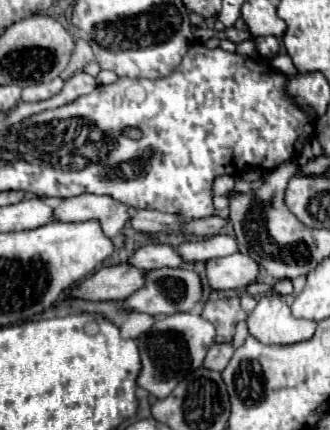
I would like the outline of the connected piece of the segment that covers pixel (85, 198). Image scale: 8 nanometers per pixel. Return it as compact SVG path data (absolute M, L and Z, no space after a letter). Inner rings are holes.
M83 193L77 197L59 199L55 201L53 207L57 207L57 221L81 223L81 221L97 219L101 223L101 229L109 237L115 237L131 217L129 209L123 203L107 195L99 197L99 195Z

